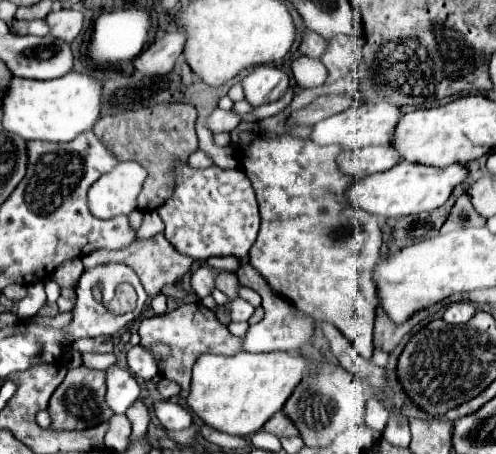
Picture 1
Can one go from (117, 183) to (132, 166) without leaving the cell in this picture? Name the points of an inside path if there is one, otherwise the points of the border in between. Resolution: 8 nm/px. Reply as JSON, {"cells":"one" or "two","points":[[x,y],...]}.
{"cells":"one","points":[[127,178]]}

